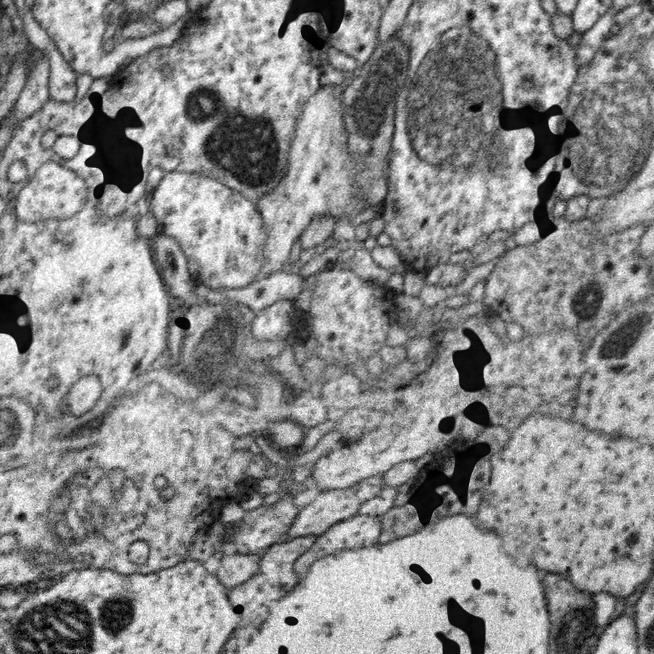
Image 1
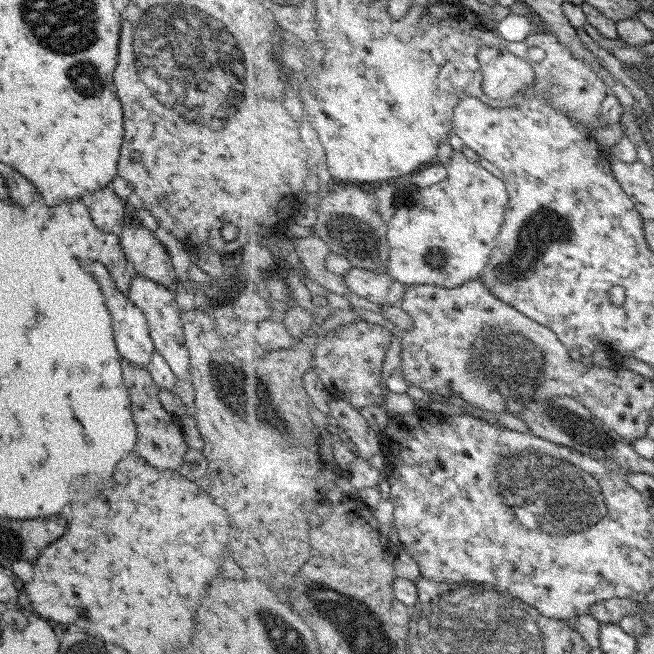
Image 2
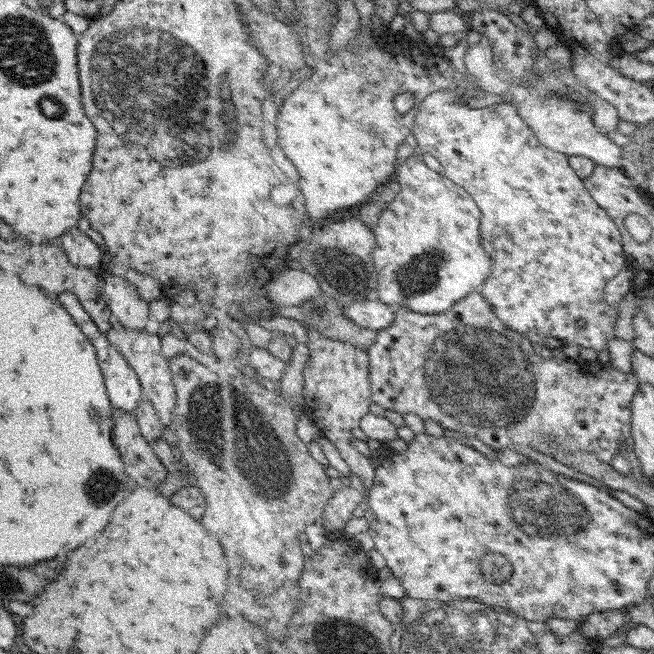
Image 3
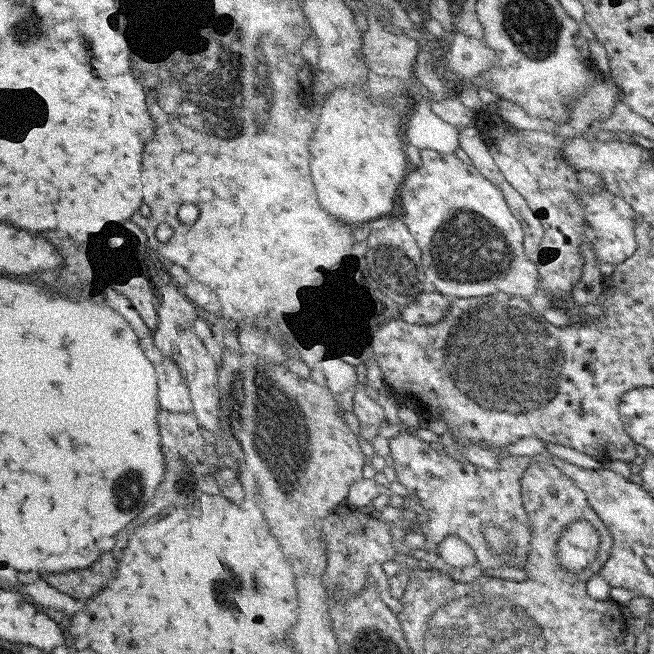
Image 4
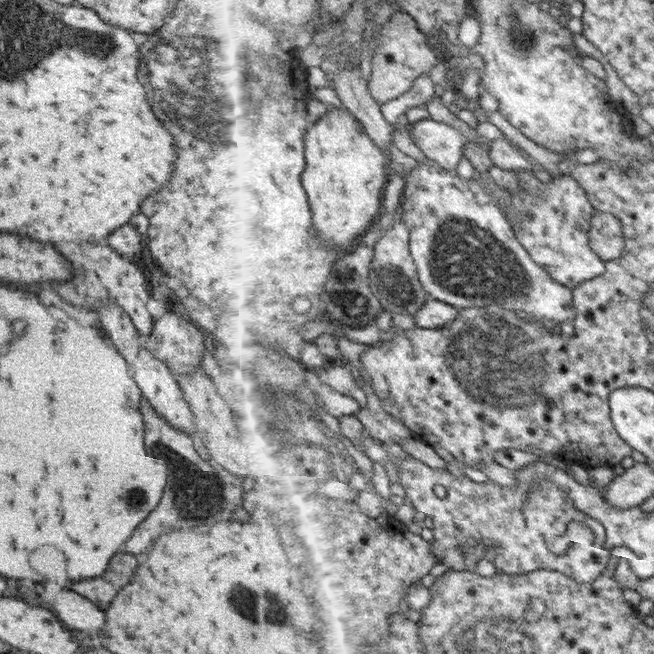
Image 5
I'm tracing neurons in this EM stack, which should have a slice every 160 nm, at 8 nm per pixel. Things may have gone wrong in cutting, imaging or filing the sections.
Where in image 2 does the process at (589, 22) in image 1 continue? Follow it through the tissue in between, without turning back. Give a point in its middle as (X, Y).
(620, 648)

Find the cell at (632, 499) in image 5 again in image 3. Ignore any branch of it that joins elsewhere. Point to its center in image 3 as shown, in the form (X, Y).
(646, 407)

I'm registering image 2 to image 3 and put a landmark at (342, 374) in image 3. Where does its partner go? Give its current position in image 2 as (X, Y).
(367, 356)

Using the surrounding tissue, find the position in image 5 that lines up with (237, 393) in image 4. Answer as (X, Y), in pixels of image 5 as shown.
(237, 406)

